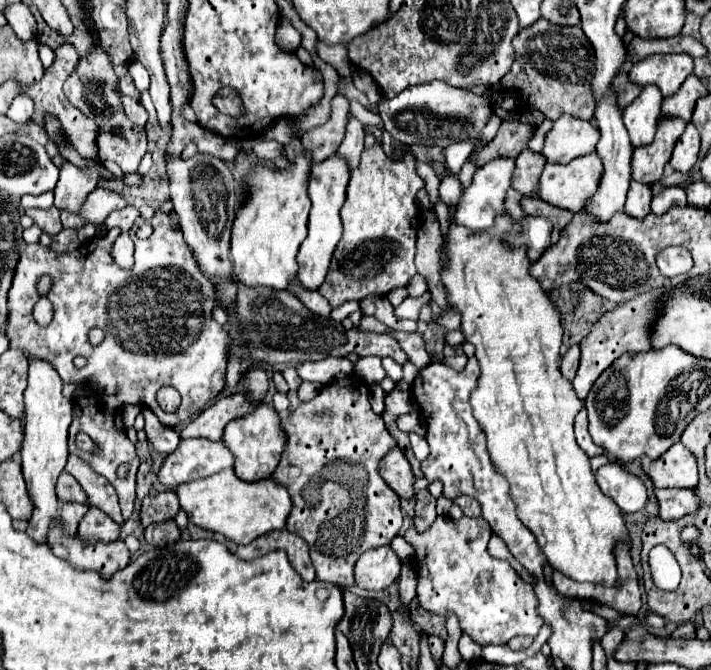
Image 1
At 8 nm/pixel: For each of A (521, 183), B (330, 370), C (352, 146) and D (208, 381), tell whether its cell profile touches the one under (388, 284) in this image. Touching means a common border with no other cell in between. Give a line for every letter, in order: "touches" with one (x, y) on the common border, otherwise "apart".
A: apart
B: apart
C: touches (359, 161)
D: apart

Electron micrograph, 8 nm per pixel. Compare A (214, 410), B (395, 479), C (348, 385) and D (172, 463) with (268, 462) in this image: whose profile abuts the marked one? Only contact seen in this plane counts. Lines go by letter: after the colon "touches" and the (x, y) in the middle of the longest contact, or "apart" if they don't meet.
A: touches (232, 420)
B: apart
C: touches (285, 445)
D: touches (230, 451)

